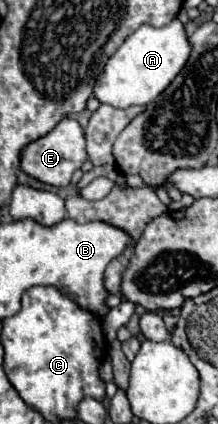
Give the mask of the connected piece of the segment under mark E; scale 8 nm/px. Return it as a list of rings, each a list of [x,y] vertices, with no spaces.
[[[63,118],[49,134],[29,142],[23,150],[21,150],[21,158],[19,158],[19,166],[25,174],[29,174],[31,178],[55,186],[55,188],[63,188],[69,186],[71,182],[71,174],[81,168],[81,164],[87,160],[87,152],[85,152],[85,138],[83,138],[83,128],[79,126],[77,120],[73,118]]]

